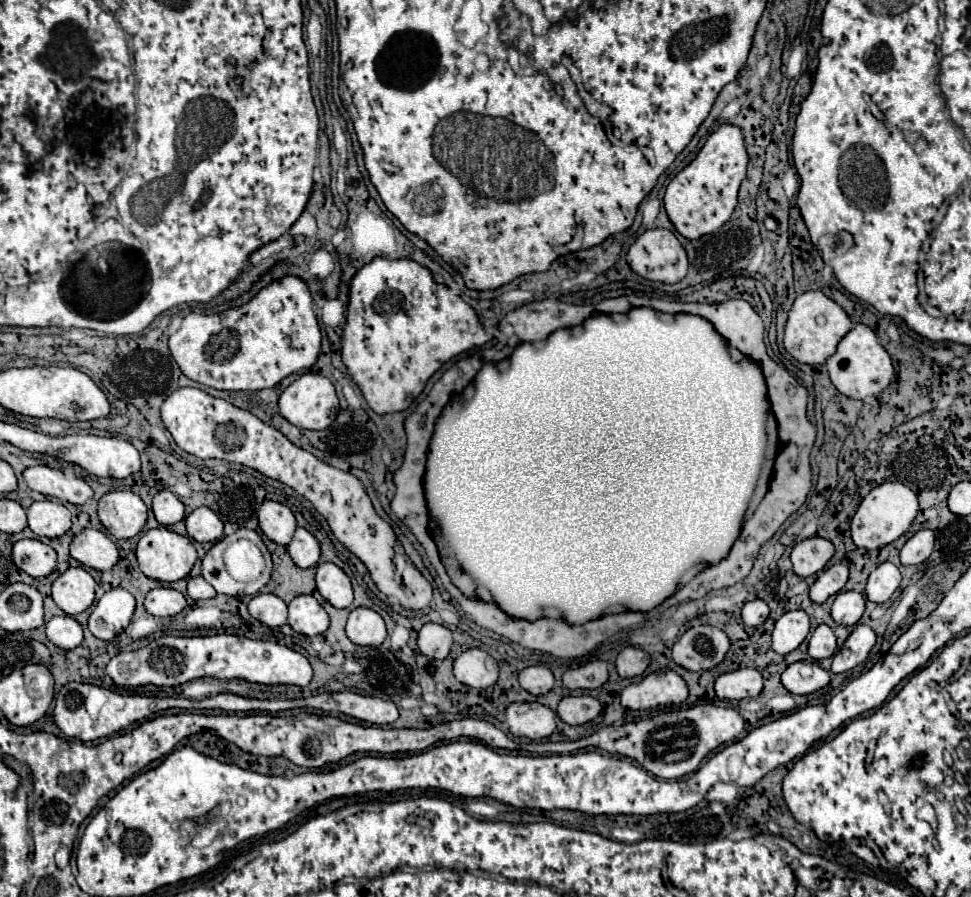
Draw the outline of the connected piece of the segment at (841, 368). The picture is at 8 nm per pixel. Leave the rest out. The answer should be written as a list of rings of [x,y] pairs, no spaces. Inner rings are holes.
[[[856,324],[838,344],[838,350],[834,356],[826,360],[826,368],[830,372],[832,384],[846,396],[864,400],[868,396],[876,396],[882,390],[888,388],[888,384],[894,378],[894,366],[890,360],[890,354],[882,348],[876,332],[868,328],[866,324]]]

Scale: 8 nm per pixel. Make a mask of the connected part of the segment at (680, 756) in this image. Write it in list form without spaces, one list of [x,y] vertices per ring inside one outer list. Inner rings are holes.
[[[714,704],[692,706],[688,710],[658,714],[648,720],[630,722],[622,726],[606,726],[596,734],[576,742],[522,742],[522,750],[532,754],[570,754],[582,748],[598,748],[610,754],[622,754],[634,758],[644,770],[658,778],[682,778],[696,772],[706,754],[716,750],[720,744],[736,740],[744,730],[744,720],[734,708],[722,708]]]

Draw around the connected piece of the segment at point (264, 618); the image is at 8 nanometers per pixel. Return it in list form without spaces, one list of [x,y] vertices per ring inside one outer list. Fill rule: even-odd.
[[[256,594],[248,602],[248,612],[252,618],[260,620],[266,626],[282,626],[286,624],[286,602],[276,594]]]

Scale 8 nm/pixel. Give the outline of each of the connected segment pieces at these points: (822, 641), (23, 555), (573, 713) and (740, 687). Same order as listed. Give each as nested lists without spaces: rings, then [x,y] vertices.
[[[820,624],[808,640],[808,654],[814,660],[824,660],[824,658],[830,658],[834,652],[836,652],[834,630],[826,624]]]
[[[18,540],[12,548],[14,564],[32,578],[44,578],[56,568],[54,548],[42,544],[40,540]]]
[[[582,694],[582,696],[566,696],[558,704],[558,716],[566,724],[586,724],[600,714],[602,706],[596,698]]]
[[[740,668],[734,672],[722,674],[716,684],[716,696],[726,700],[742,700],[756,698],[764,688],[764,678],[756,668]]]

